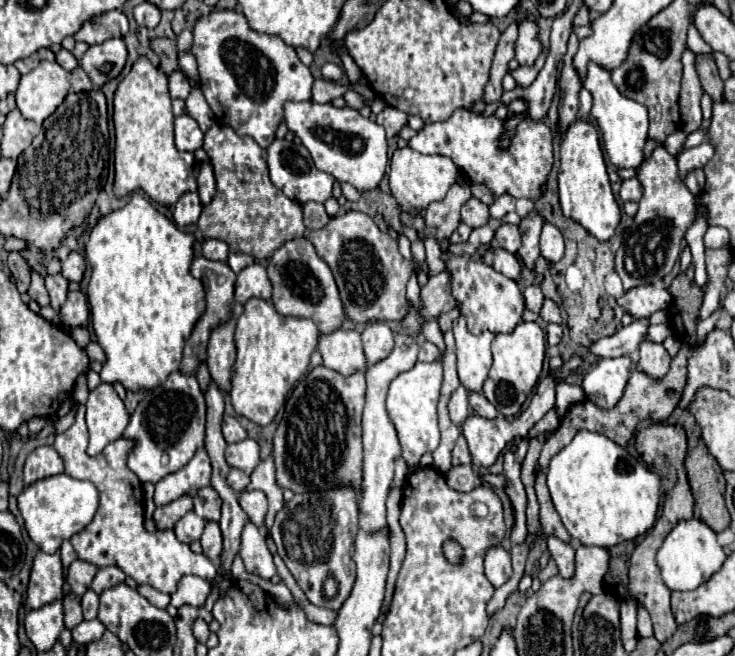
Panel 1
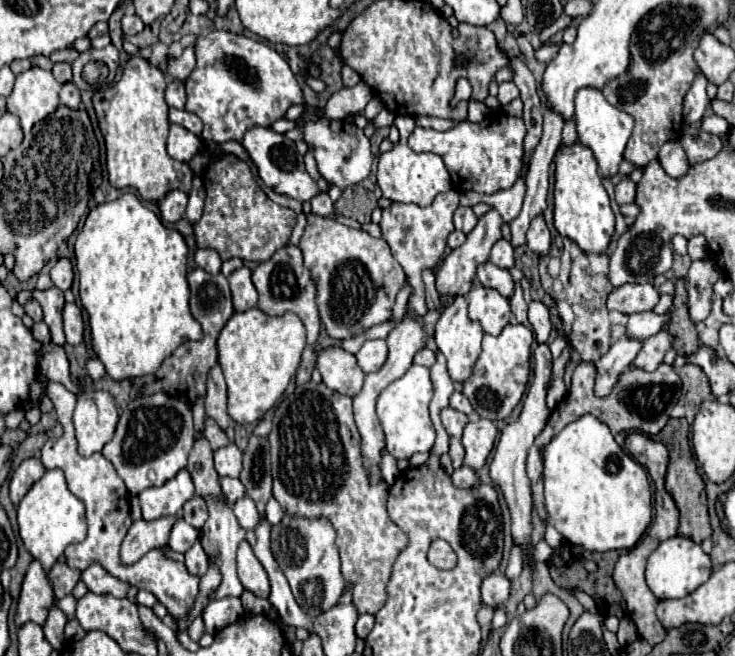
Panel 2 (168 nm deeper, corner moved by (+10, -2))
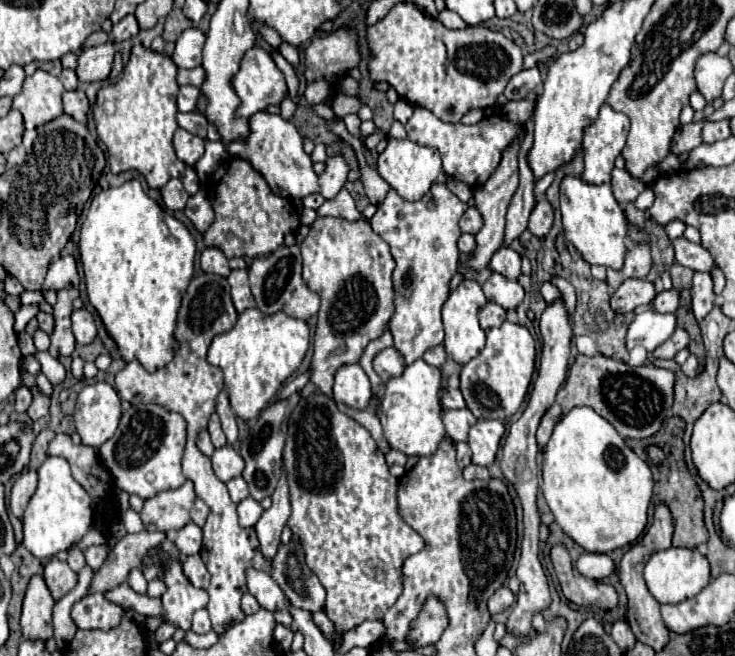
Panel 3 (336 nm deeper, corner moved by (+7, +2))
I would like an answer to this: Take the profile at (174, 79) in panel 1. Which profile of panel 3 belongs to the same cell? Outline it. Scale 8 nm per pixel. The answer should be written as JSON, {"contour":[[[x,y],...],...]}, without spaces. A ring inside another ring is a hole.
{"contour":[[[181,86],[179,94],[177,94],[179,112],[193,112],[195,106],[197,106],[197,96],[199,96],[199,88],[195,88],[195,86]]]}

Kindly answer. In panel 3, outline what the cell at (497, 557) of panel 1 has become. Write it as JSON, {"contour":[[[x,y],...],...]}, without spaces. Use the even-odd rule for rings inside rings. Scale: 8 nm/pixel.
{"contour":[[[507,586],[497,588],[495,594],[489,598],[489,612],[491,612],[491,616],[507,610],[513,602],[515,602],[515,594]]]}

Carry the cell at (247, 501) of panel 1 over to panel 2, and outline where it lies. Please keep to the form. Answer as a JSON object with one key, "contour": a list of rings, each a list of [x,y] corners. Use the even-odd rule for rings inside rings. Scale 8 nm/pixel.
{"contour":[[[244,496],[244,498],[240,498],[232,508],[234,508],[234,516],[236,516],[238,524],[240,524],[244,530],[254,530],[254,526],[256,526],[258,520],[260,520],[260,514],[258,514],[254,502],[252,502],[248,496]]]}

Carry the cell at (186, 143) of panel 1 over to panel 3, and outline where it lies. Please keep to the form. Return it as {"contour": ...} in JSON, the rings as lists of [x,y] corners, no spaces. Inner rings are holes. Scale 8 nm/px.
{"contour":[[[177,128],[175,138],[173,138],[173,146],[175,146],[177,158],[189,166],[193,166],[203,156],[203,140],[189,134],[183,128]]]}

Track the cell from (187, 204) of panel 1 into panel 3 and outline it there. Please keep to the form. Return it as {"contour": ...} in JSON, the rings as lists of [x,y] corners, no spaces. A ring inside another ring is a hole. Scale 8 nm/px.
{"contour":[[[171,178],[163,188],[161,188],[161,196],[163,196],[163,202],[165,206],[171,210],[171,212],[177,212],[177,210],[183,210],[187,200],[189,200],[189,194],[185,192],[183,184],[179,178]]]}

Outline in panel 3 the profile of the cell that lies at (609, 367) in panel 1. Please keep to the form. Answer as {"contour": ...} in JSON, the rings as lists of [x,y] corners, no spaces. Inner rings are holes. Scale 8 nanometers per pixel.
{"contour":[[[653,310],[637,312],[633,324],[627,330],[625,346],[631,350],[633,346],[645,346],[653,352],[659,344],[663,344],[675,330],[675,314],[657,314]]]}

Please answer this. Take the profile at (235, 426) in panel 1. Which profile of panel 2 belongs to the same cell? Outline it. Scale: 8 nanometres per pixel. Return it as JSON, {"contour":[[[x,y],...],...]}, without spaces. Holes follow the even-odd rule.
{"contour":[[[206,418],[204,436],[206,436],[206,440],[210,442],[212,450],[218,450],[218,448],[222,448],[222,446],[226,446],[226,444],[228,444],[228,438],[226,438],[224,430],[220,430],[220,426],[218,426],[212,418]]]}

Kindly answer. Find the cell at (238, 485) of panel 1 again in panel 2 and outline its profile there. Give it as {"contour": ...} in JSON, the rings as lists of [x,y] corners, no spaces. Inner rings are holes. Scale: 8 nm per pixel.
{"contour":[[[222,478],[220,480],[220,486],[222,486],[222,492],[226,494],[228,502],[234,504],[236,500],[240,500],[246,492],[244,492],[244,486],[240,480],[234,480],[234,478]]]}

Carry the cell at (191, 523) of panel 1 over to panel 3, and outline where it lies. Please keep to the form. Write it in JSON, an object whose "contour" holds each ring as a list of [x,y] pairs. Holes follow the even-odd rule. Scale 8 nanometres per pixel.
{"contour":[[[189,522],[175,534],[175,548],[185,556],[197,554],[201,550],[201,538],[203,538],[201,528],[197,524]]]}

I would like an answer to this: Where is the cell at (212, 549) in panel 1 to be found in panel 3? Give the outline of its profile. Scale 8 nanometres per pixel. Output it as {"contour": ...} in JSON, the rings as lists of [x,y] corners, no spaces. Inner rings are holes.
{"contour":[[[199,554],[187,556],[183,560],[183,572],[191,580],[193,586],[197,586],[197,588],[207,588],[209,586],[209,572],[207,572]]]}

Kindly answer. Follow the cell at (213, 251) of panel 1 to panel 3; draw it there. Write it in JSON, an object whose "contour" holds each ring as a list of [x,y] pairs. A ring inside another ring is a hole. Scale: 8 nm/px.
{"contour":[[[205,248],[203,250],[201,270],[203,272],[213,272],[213,274],[219,274],[219,276],[229,276],[229,272],[231,272],[225,254],[221,254],[221,250],[217,250],[217,248]]]}

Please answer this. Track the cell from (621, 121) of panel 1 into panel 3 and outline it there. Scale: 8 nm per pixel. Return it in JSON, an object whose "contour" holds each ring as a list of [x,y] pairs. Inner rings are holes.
{"contour":[[[603,104],[599,116],[583,132],[585,170],[583,178],[589,184],[603,184],[611,180],[615,158],[625,146],[629,132],[629,118]]]}

